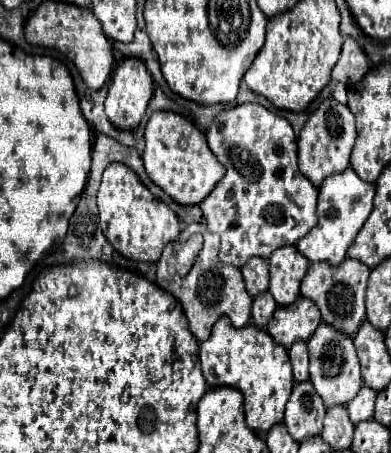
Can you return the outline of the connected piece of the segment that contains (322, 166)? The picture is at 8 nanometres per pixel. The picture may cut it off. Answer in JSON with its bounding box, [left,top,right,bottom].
[298,98,356,186]

